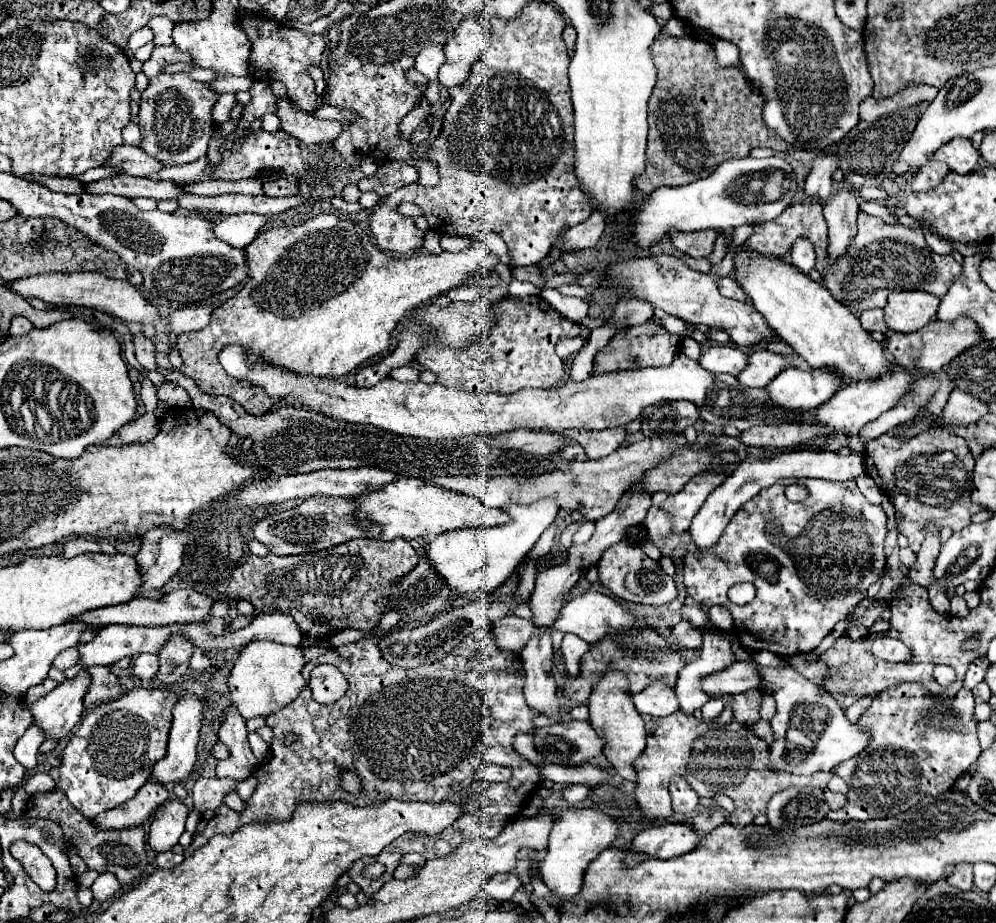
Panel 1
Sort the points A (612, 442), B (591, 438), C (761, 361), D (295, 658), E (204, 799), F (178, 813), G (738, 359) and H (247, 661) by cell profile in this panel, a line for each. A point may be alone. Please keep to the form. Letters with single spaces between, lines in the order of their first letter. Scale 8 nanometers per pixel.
A B
C
D H
E
F
G

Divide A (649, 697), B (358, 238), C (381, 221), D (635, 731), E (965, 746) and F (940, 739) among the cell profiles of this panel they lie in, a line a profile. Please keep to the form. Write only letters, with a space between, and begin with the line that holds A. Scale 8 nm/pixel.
A
B
C
D
E F

